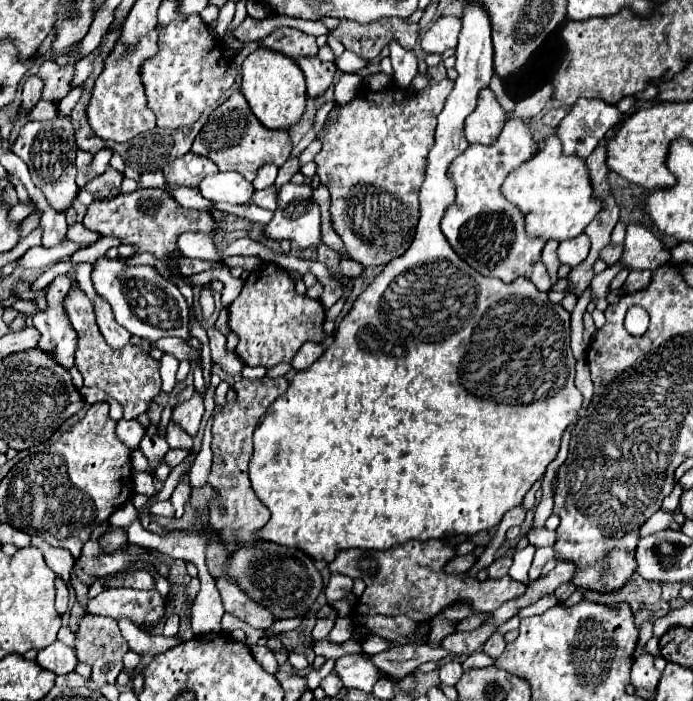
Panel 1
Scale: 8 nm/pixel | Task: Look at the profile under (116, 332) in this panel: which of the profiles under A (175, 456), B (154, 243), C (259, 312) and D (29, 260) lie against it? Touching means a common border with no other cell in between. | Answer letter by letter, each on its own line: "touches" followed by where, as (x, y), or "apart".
A: apart
B: apart
C: apart
D: apart

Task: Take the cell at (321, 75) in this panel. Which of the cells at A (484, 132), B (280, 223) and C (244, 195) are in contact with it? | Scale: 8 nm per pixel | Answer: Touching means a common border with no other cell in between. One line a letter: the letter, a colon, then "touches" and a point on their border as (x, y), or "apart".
A: apart
B: apart
C: apart

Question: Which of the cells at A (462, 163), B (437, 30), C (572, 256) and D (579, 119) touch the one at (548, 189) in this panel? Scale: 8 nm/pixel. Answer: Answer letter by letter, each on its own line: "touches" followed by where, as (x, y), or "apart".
A: touches (516, 205)
B: apart
C: touches (571, 237)
D: touches (563, 151)

